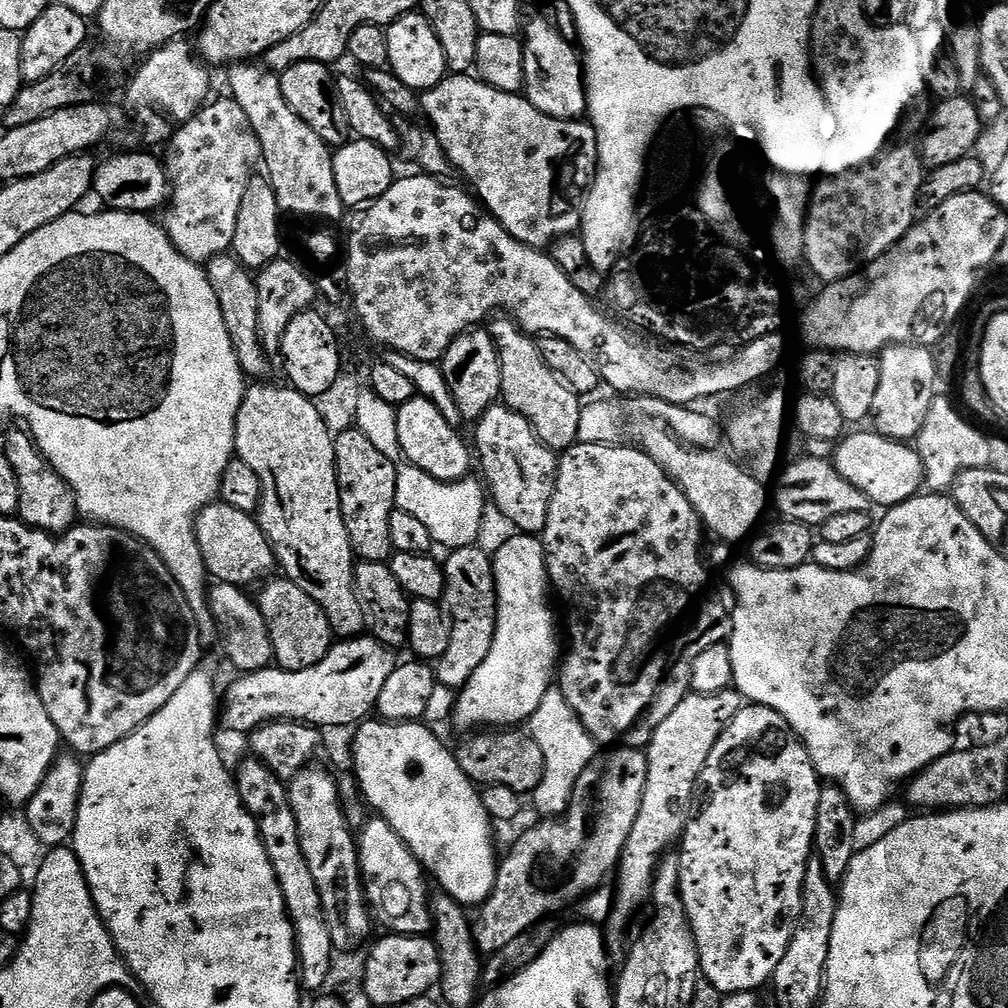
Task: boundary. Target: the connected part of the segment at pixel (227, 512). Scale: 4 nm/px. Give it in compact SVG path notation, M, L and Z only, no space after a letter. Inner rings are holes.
M213 502L200 511L196 517L196 541L213 581L247 589L248 584L259 585L275 573L272 571L277 571L276 551L260 529L259 519L242 510L234 510L229 504Z

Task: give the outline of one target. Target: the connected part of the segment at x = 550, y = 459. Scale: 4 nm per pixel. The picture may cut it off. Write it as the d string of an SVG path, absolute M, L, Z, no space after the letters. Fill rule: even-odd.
M503 402L490 405L484 416L475 421L474 428L476 428L474 452L478 457L478 468L480 464L481 470L484 471L482 480L490 493L491 503L492 500L496 503L497 510L516 527L513 529L517 533L543 533L550 510L550 498L554 494L554 486L556 485L557 453L540 441L538 434L530 426L530 422L526 422L526 418L522 418L522 414L510 410Z

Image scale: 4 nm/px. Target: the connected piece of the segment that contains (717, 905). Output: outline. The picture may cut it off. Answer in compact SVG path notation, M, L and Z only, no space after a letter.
M749 703L741 708L740 713L728 723L728 728L718 738L714 750L710 750L710 758L704 767L702 777L702 796L704 792L704 809L700 816L693 815L689 819L688 827L678 844L678 855L680 858L680 897L684 903L684 914L688 918L688 925L692 927L692 939L696 941L696 953L700 955L700 970L703 979L720 991L721 994L733 992L753 992L764 984L767 985L772 975L778 970L778 962L782 962L782 954L792 941L792 930L800 918L800 907L802 906L802 886L804 875L808 865L808 857L813 855L814 826L818 814L818 794L822 787L822 781L816 775L816 767L812 765L810 754L804 748L803 742L799 740L796 733L774 710L764 708L760 704Z

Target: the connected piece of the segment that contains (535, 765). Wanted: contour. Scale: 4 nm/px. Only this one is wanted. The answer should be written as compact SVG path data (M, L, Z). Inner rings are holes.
M484 730L479 734L469 735L461 742L460 748L455 749L458 766L462 766L462 774L471 778L472 783L477 786L510 786L510 790L521 794L531 794L536 789L538 782L542 782L544 773L544 759L542 750L538 750L538 742L524 730Z

